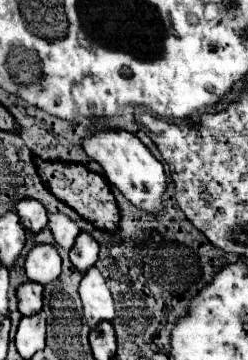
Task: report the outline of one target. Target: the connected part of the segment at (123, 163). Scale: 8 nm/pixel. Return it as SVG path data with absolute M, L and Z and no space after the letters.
M106 131L92 135L82 141L84 151L102 165L108 181L118 187L118 191L138 209L150 213L164 211L164 193L166 193L166 173L162 163L150 153L150 149L128 131Z

